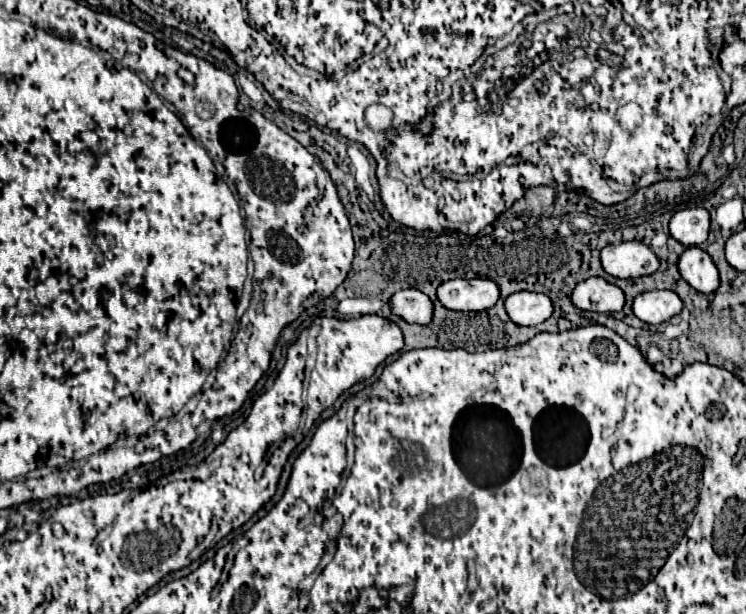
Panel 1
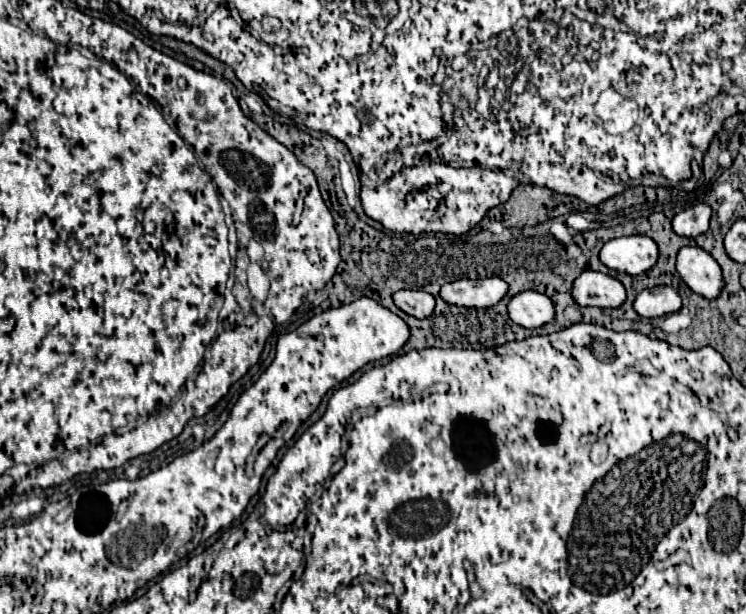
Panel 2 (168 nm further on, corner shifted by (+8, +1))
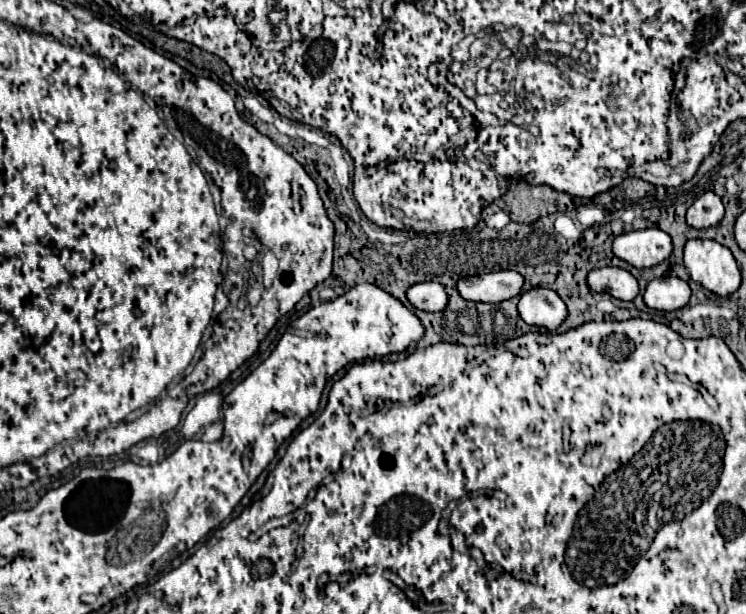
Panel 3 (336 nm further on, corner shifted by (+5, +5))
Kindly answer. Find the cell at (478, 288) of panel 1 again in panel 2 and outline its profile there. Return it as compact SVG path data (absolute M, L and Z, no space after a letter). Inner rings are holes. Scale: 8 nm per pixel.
M487 277L481 281L459 279L441 287L441 297L457 307L493 307L507 293L509 285L503 279Z

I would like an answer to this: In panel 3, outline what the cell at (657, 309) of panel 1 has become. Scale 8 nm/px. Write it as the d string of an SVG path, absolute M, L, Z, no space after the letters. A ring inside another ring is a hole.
M678 277L654 279L646 285L644 303L656 311L676 311L682 309L690 299L690 287Z

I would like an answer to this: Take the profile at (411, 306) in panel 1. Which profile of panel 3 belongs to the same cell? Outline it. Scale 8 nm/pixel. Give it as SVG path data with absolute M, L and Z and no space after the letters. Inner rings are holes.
M426 281L426 283L416 283L406 291L408 301L420 309L420 311L444 311L448 297L444 293L444 287L440 283L434 281Z

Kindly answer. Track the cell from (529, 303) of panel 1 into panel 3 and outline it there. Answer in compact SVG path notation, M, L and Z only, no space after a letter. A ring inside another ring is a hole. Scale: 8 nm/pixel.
M534 287L520 295L518 313L528 325L556 329L568 315L564 301L558 297L556 291Z

